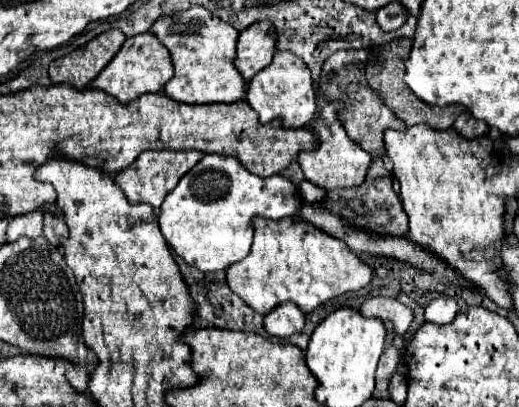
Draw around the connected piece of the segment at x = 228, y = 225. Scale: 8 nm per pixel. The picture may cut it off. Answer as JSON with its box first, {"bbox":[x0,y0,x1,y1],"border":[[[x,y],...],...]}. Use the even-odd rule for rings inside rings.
{"bbox":[158,156,300,272],"border":[[[204,156],[198,166],[178,182],[178,188],[166,196],[158,222],[166,242],[186,264],[196,266],[200,272],[216,272],[248,256],[254,216],[296,220],[300,218],[300,206],[300,190],[288,178],[280,174],[270,178],[254,176],[232,156]]]}

